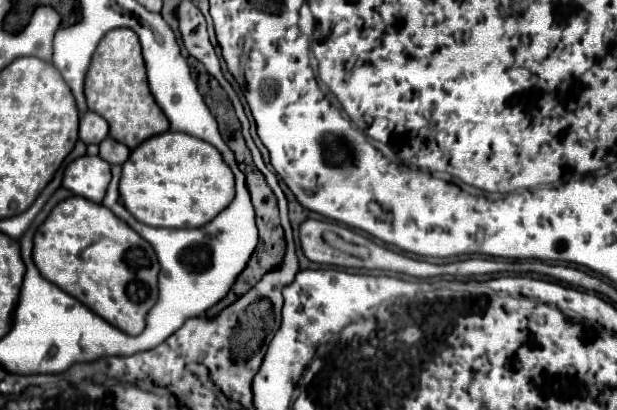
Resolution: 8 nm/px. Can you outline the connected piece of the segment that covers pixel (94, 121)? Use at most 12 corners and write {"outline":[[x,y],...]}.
{"outline":[[87,111],[79,119],[79,139],[99,145],[109,135],[103,117]]}

